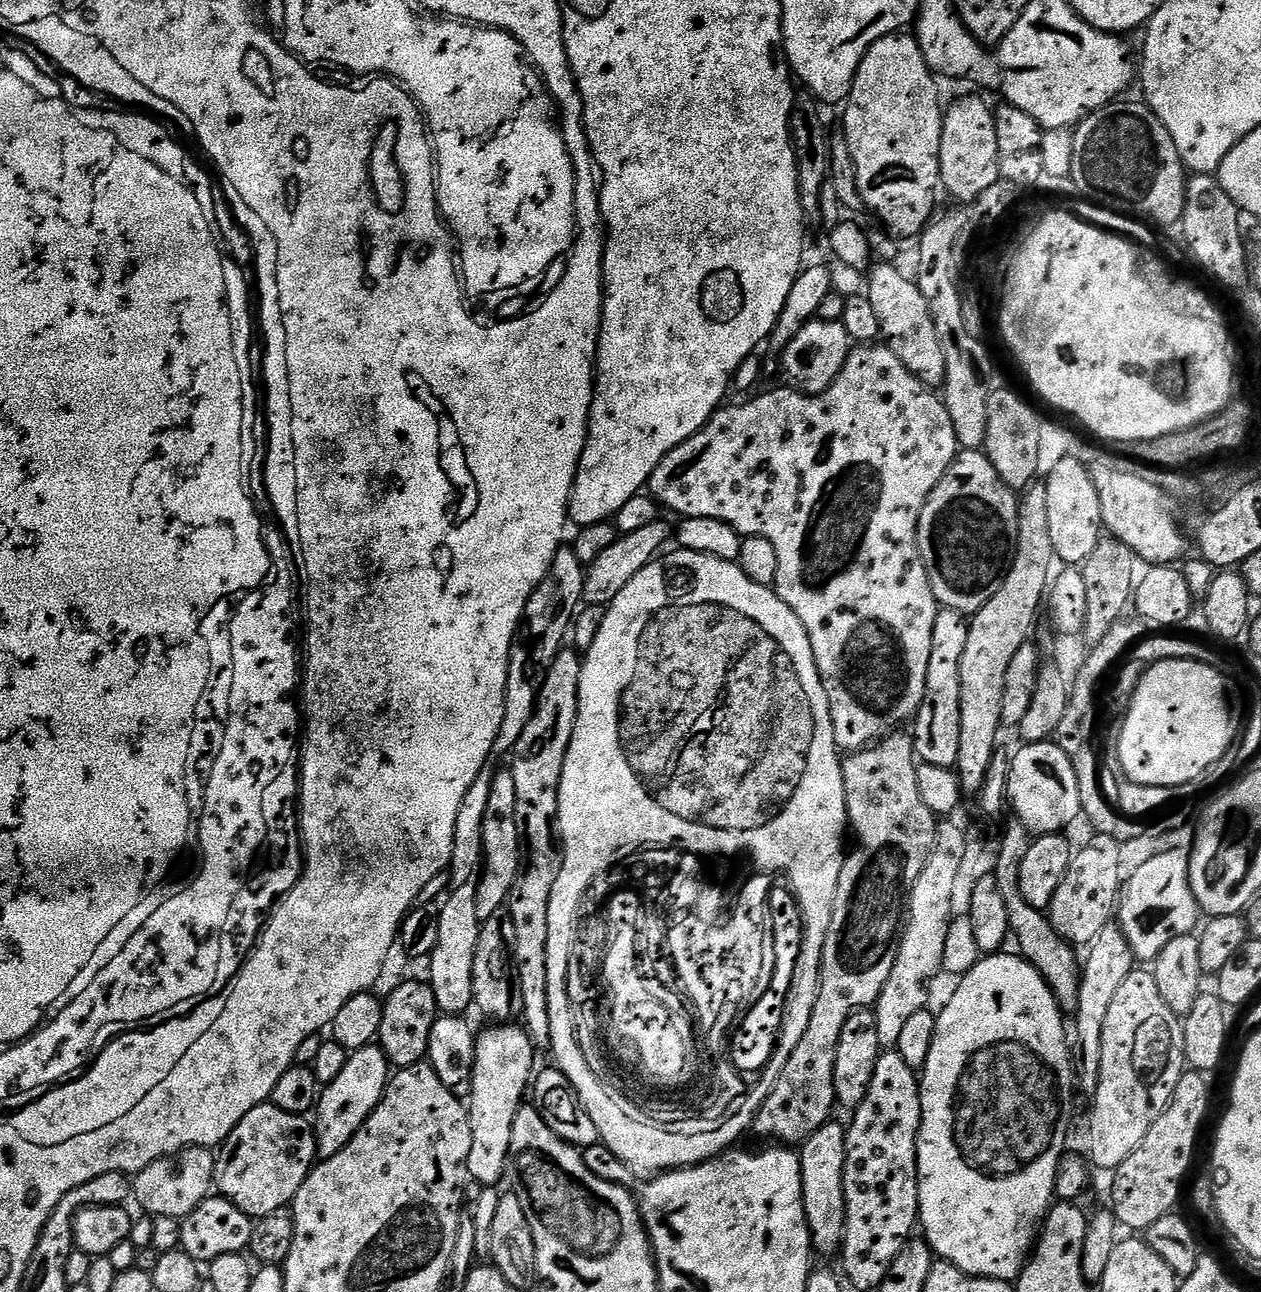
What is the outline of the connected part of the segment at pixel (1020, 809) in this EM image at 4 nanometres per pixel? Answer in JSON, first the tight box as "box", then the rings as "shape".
{"box":[1007,740,1080,834],"shape":[[[1051,740],[1025,743],[1011,757],[1009,766],[1007,803],[1012,804],[1011,815],[1019,820],[1029,833],[1056,834],[1071,816],[1079,817],[1080,795],[1072,757],[1067,756]]]}

